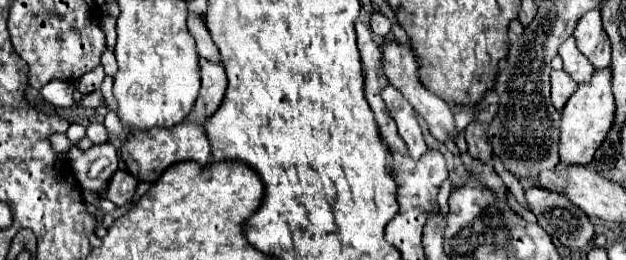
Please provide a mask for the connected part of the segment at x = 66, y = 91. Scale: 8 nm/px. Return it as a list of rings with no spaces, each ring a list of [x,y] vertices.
[[[50,81],[48,85],[44,85],[42,89],[40,89],[40,93],[42,93],[42,97],[48,101],[48,103],[52,103],[52,105],[58,105],[58,107],[72,107],[76,101],[74,101],[74,97],[72,97],[72,93],[74,93],[74,83],[70,83],[70,81]]]

